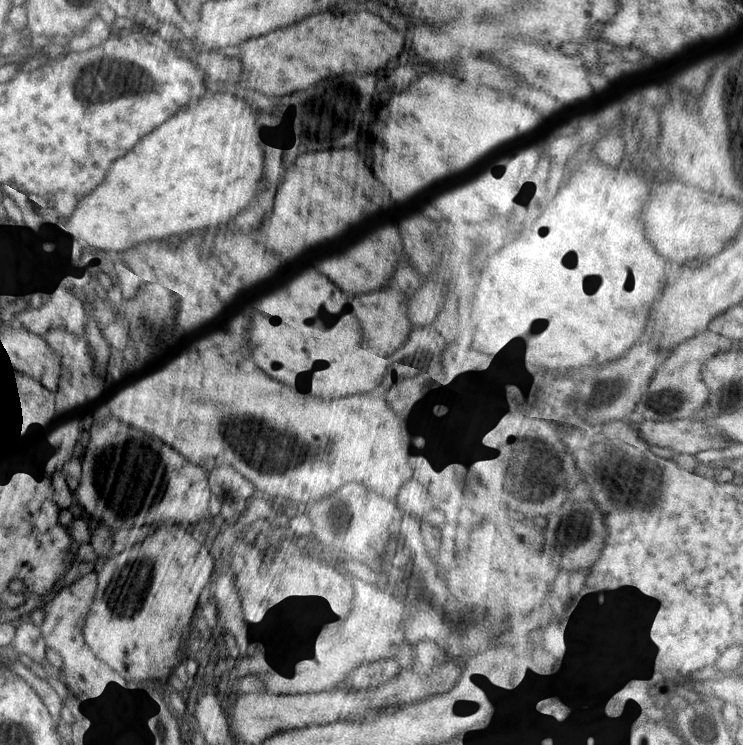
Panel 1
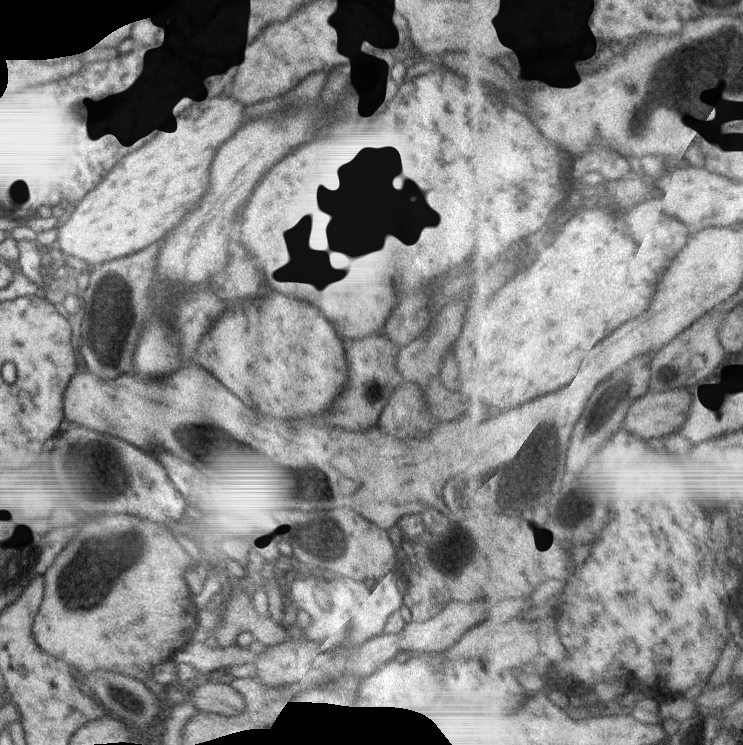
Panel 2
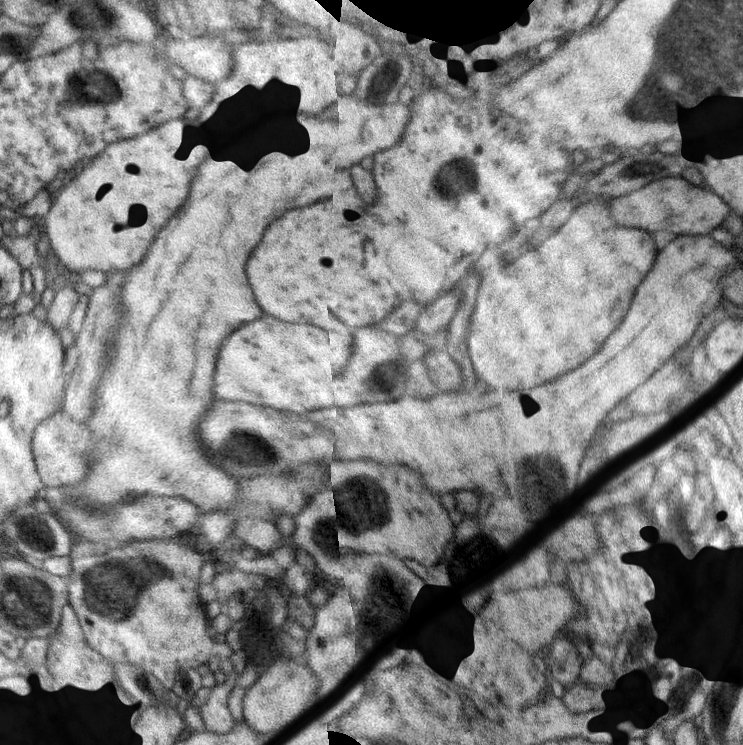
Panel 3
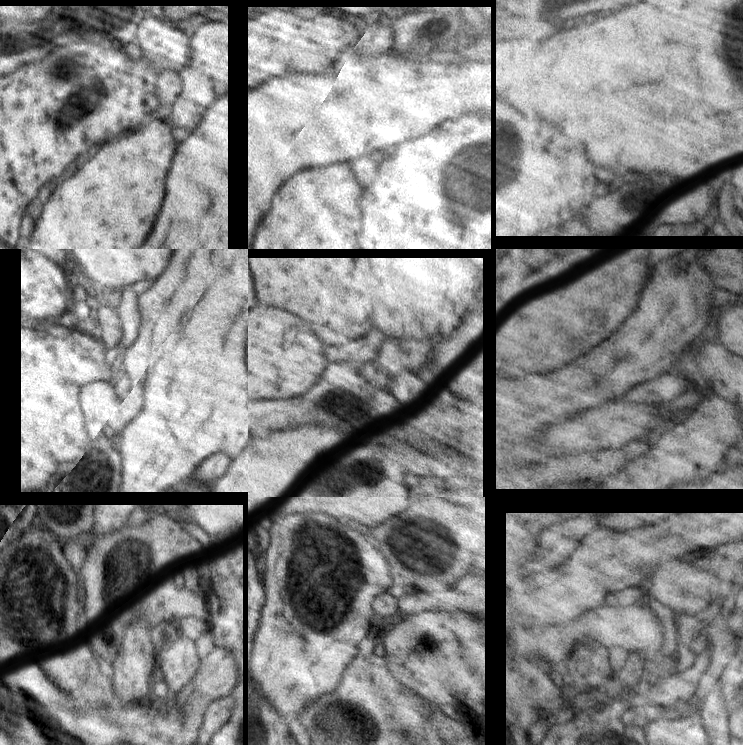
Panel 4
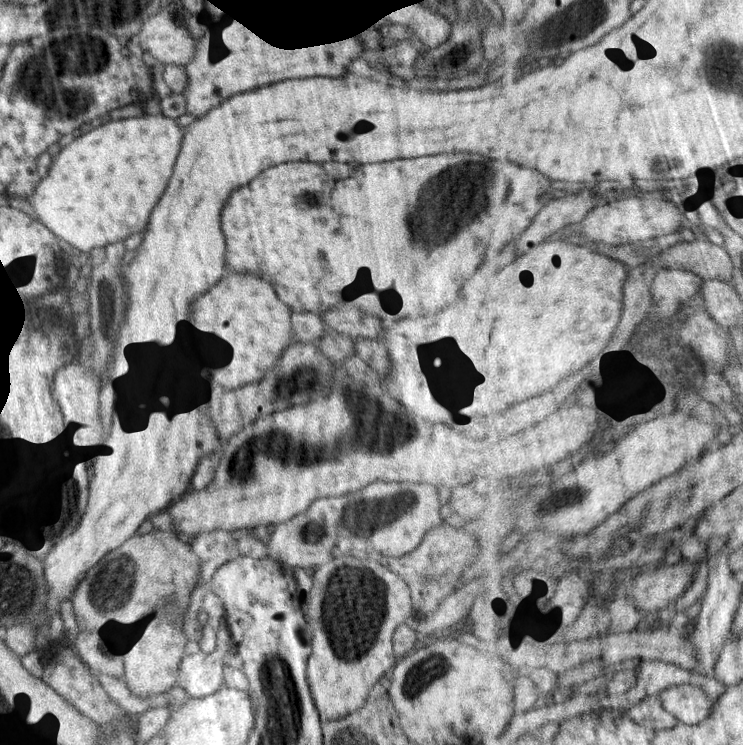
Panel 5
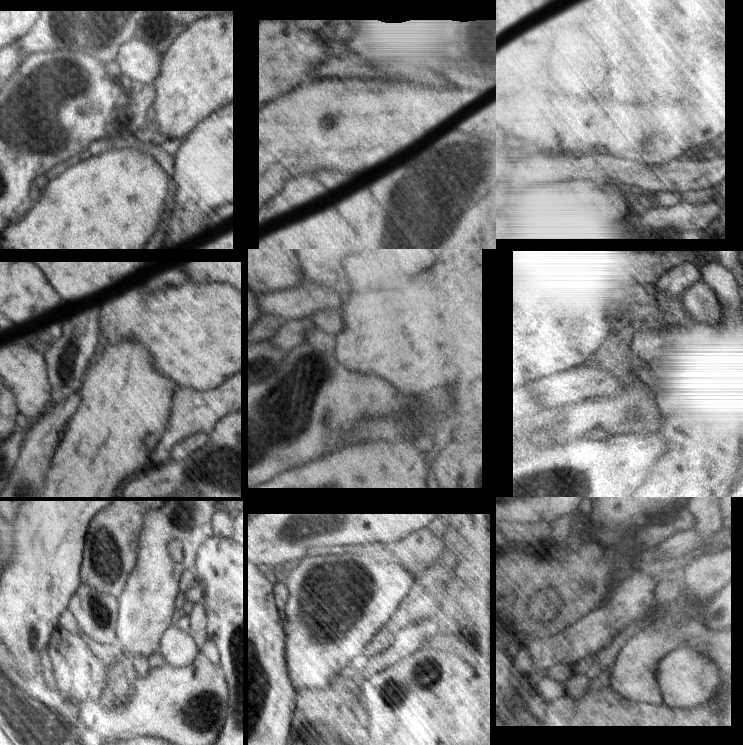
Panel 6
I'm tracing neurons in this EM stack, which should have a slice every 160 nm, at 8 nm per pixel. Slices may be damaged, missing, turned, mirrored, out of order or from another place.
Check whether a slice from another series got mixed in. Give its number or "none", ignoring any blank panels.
none

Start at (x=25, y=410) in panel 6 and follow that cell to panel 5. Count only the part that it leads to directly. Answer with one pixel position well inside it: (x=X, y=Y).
(x=78, y=392)

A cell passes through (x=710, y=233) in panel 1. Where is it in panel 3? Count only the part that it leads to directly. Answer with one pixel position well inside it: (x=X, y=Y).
(x=672, y=204)

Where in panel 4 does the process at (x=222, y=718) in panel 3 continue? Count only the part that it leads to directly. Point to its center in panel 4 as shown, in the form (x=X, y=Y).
(x=181, y=662)

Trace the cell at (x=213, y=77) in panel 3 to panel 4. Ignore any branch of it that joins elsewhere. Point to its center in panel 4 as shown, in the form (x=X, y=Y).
(x=161, y=47)

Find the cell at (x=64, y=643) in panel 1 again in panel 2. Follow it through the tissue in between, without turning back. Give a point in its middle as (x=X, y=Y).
(x=52, y=708)

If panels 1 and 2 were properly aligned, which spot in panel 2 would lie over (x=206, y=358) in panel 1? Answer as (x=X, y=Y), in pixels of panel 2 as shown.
(x=183, y=377)

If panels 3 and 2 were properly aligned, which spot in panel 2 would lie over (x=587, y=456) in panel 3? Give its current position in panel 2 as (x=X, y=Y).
(x=580, y=429)

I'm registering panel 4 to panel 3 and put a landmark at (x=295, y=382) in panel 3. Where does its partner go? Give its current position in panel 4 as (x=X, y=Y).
(x=280, y=376)

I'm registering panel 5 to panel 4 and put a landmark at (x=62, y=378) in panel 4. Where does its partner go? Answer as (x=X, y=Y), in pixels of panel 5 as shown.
(x=52, y=371)

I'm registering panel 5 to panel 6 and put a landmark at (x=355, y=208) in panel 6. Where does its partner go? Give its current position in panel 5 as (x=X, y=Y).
(x=360, y=222)

